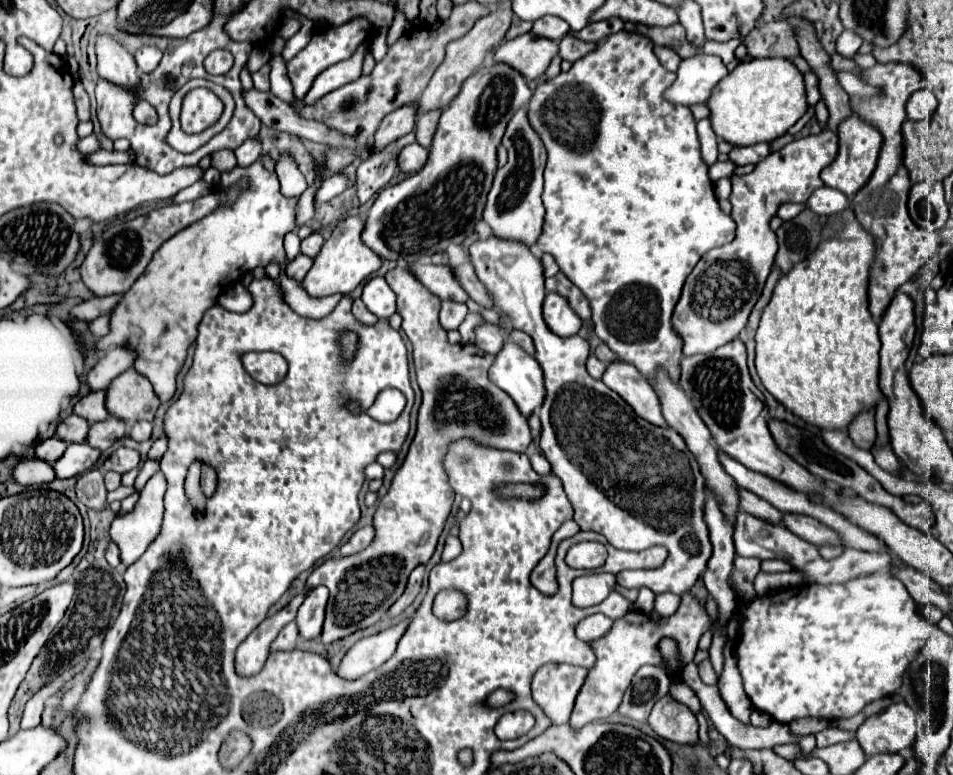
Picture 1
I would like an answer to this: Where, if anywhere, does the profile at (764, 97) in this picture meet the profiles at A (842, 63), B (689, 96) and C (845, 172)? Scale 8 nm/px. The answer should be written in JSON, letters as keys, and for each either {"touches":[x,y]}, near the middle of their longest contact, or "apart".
{"A":"apart","B":{"touches":[715,86]},"C":"apart"}

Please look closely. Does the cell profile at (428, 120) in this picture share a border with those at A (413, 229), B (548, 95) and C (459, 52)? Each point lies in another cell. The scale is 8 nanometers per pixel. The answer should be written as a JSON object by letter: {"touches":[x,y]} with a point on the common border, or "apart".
{"A":{"touches":[435,130]},"B":"apart","C":{"touches":[429,111]}}

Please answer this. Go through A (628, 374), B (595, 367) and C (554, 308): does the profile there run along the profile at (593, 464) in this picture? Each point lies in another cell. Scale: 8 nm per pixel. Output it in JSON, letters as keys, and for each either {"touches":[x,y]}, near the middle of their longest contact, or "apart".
{"A":{"touches":[630,405]},"B":{"touches":[587,370]},"C":{"touches":[547,324]}}

